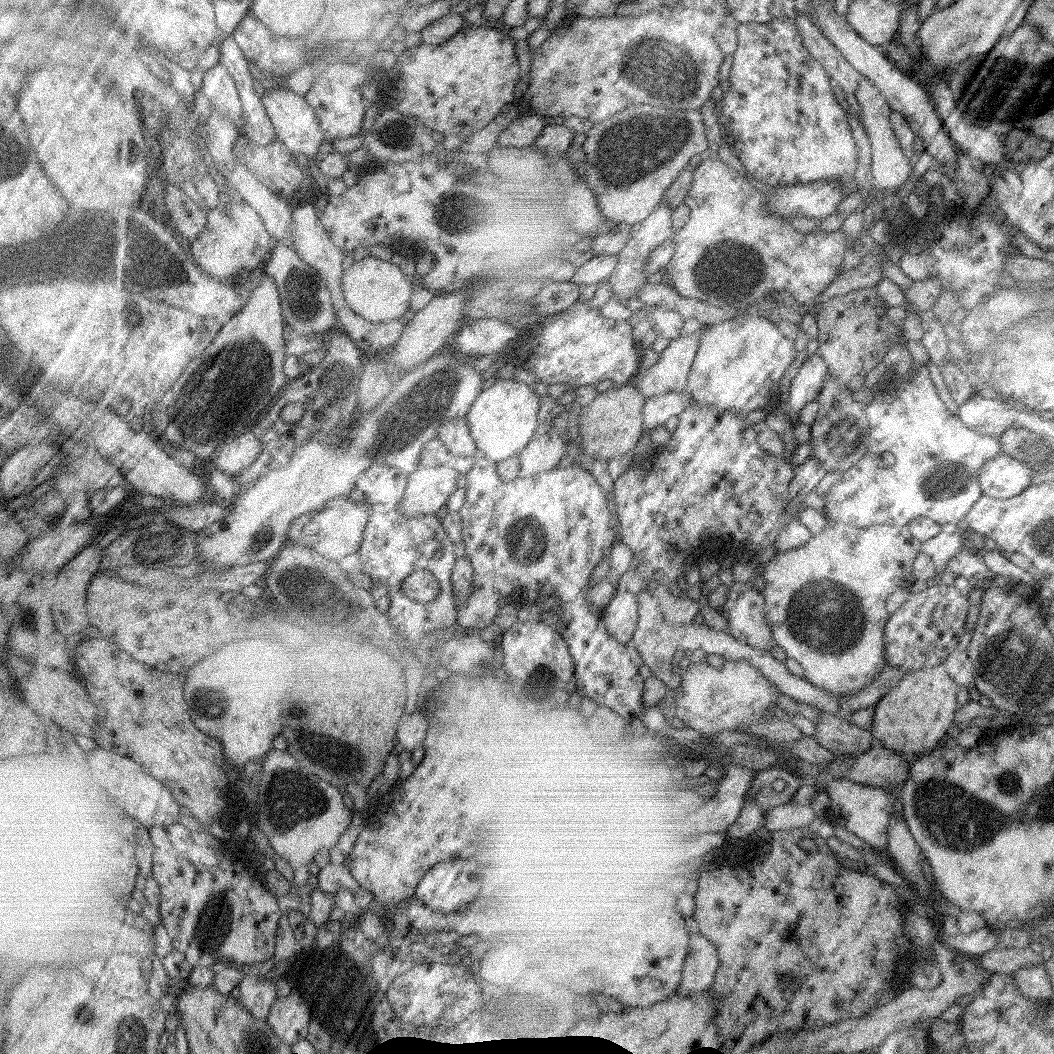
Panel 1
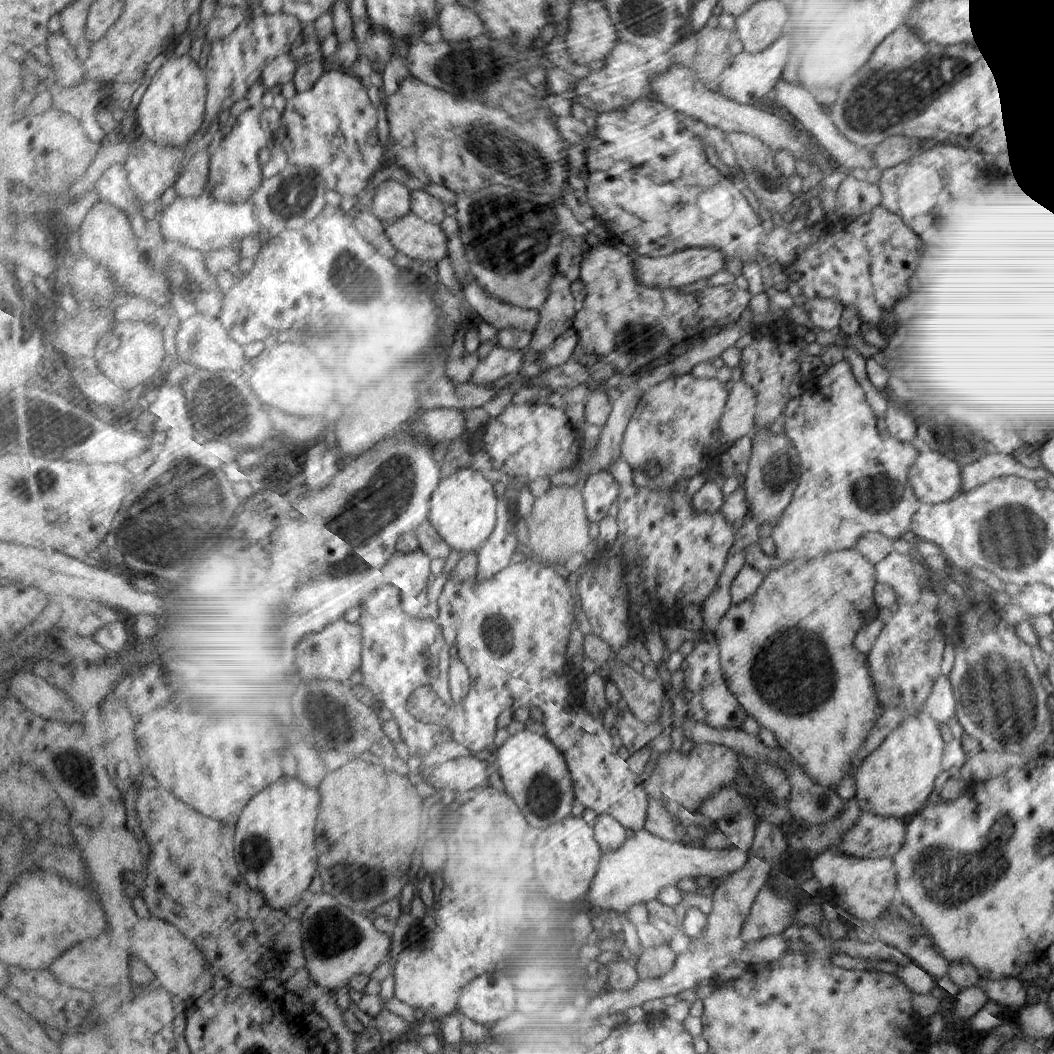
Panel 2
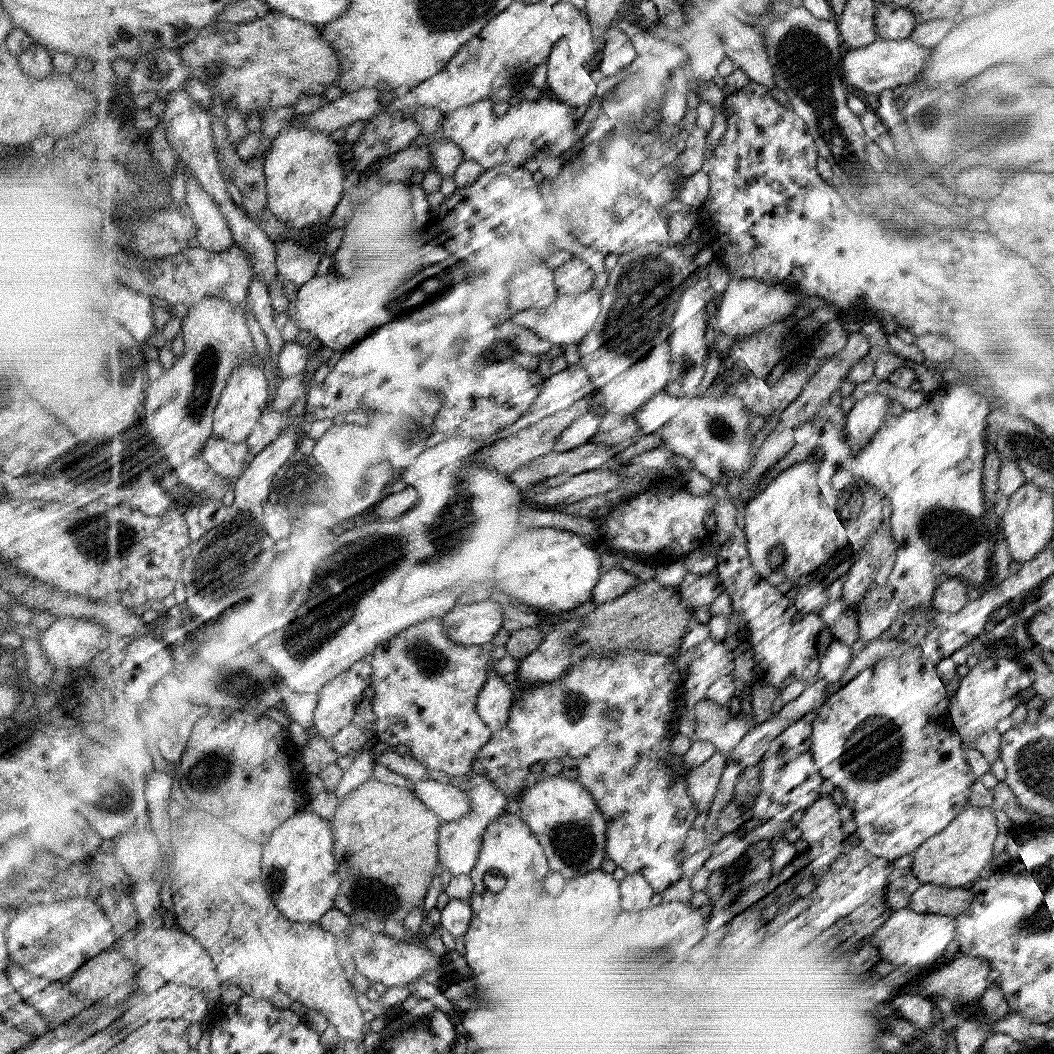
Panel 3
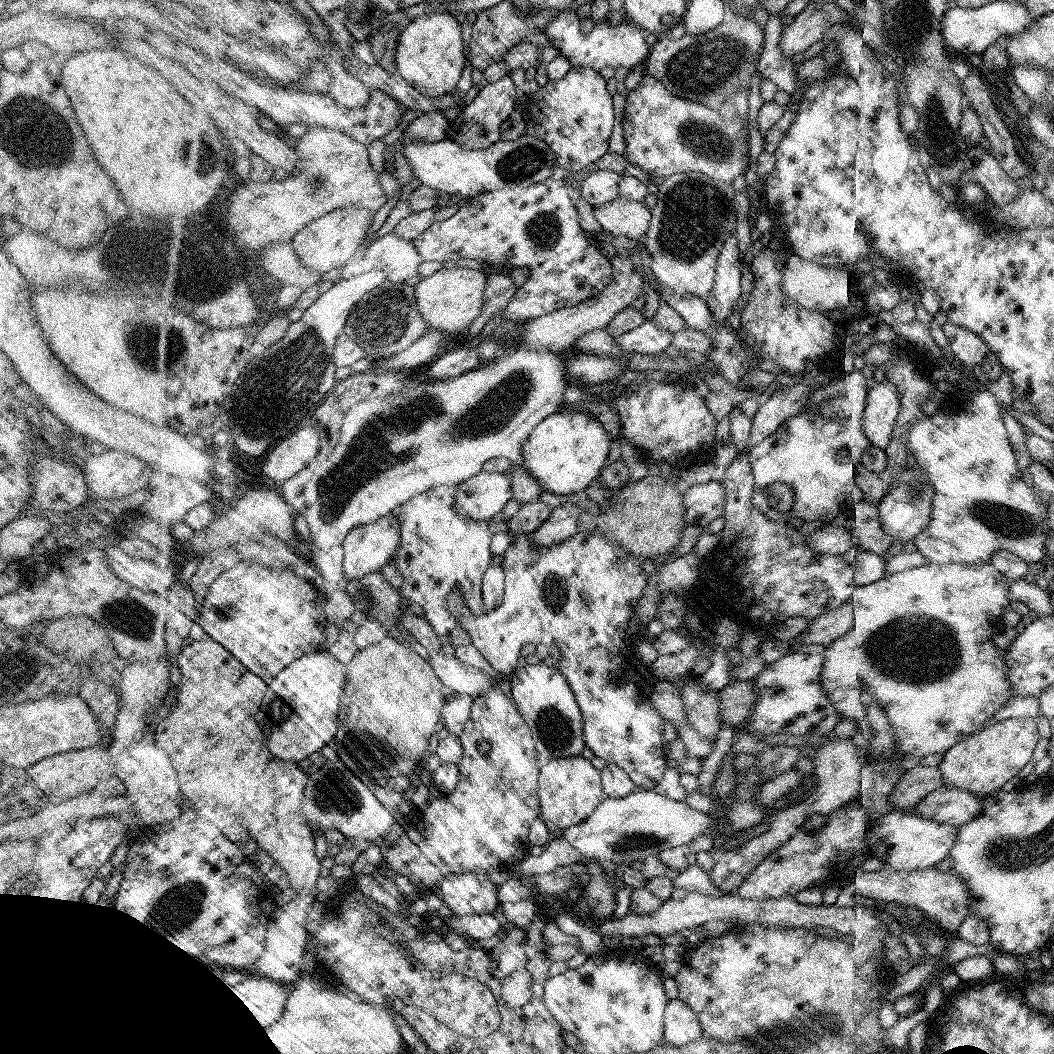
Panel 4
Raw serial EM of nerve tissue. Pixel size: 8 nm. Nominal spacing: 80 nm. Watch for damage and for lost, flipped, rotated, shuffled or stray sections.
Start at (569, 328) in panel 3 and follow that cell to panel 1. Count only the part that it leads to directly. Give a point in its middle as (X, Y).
(521, 165)

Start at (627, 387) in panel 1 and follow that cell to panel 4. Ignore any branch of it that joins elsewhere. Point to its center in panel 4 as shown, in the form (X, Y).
(647, 517)

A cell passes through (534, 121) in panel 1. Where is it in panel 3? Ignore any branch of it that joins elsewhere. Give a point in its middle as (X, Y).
(535, 286)

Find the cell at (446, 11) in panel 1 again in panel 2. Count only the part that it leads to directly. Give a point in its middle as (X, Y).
(285, 68)

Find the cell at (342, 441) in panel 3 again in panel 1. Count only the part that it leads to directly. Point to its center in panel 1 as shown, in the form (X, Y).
(377, 291)

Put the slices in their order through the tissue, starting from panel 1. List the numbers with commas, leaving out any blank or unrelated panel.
1, 2, 4, 3

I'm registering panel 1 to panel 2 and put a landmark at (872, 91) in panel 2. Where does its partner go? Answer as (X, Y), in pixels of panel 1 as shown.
(1000, 77)

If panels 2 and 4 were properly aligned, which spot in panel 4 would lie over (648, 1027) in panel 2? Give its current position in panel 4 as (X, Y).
(624, 964)

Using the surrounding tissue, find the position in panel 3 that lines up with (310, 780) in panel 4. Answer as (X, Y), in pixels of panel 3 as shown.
(333, 935)

